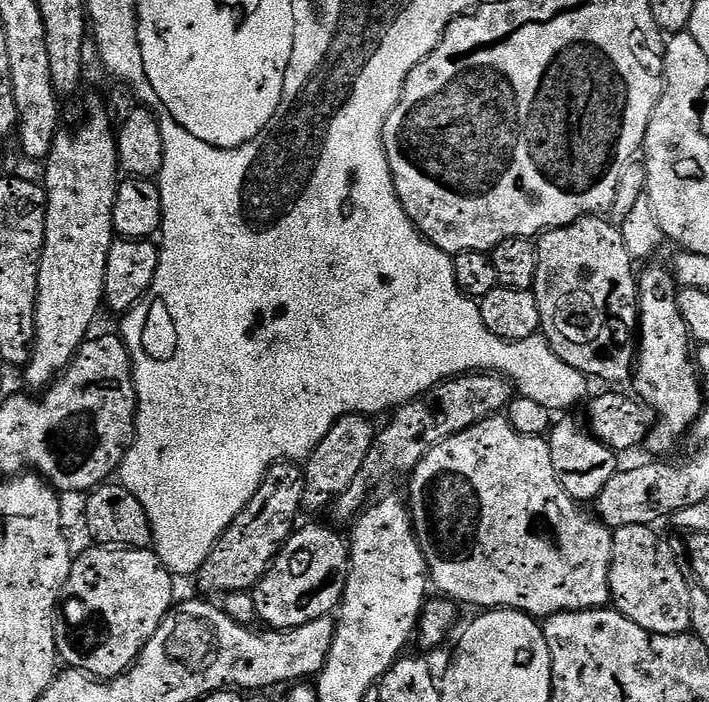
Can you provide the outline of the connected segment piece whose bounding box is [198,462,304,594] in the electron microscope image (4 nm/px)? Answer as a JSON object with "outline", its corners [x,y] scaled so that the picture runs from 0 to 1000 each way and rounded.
{"outline":[[[417,658],[384,662],[372,677],[365,698],[353,715],[324,744],[324,749],[307,766],[299,786],[283,806],[279,825],[288,843],[354,845],[367,825],[378,816],[401,775],[419,751],[423,729],[429,724],[429,667]]]}

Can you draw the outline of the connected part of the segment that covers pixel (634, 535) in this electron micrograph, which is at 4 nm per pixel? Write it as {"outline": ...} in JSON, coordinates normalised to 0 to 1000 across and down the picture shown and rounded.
{"outline":[[[883,749],[863,761],[860,801],[862,859],[889,886],[906,892],[921,906],[963,906],[976,893],[973,846],[976,838],[948,788],[948,781],[925,759],[924,751]]]}

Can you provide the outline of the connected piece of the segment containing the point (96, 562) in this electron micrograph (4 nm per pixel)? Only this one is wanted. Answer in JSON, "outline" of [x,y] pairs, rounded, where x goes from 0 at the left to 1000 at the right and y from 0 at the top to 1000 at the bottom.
{"outline":[[[128,778],[102,799],[99,823],[87,850],[87,887],[82,895],[79,920],[82,934],[97,953],[123,957],[138,969],[159,969],[179,957],[197,934],[197,927],[212,915],[234,875],[245,865],[243,855],[244,816],[219,785],[207,781],[159,781]]]}

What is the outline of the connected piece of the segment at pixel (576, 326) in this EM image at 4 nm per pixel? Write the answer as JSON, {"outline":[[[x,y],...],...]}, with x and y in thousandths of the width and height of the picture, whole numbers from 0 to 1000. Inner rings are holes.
{"outline":[[[850,306],[819,308],[808,319],[774,325],[756,342],[759,390],[749,415],[756,420],[764,477],[773,491],[810,527],[841,541],[859,541],[859,548],[874,550],[879,541],[890,543],[900,511],[900,490],[894,480],[903,460],[903,407],[894,372],[883,356],[874,325],[852,313]]]}

